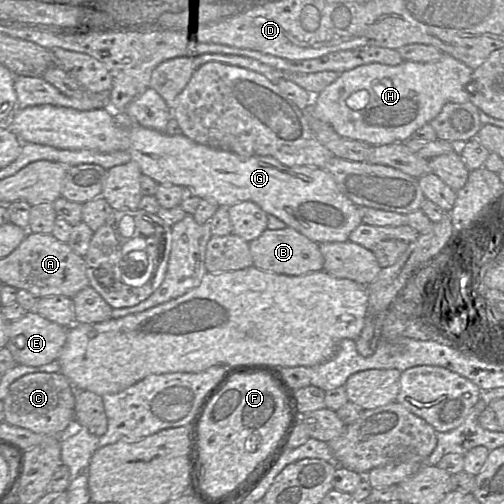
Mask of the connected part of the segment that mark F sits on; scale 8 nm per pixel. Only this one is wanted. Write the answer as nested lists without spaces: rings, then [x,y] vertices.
[[[265,374],[235,375],[205,409],[199,425],[200,486],[213,501],[220,501],[245,485],[275,451],[288,421],[283,395]]]

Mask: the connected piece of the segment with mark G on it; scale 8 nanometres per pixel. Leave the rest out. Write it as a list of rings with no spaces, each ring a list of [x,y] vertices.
[[[39,105],[16,110],[5,124],[23,143],[35,143],[63,150],[92,150],[100,153],[125,151],[130,154],[143,175],[159,185],[176,185],[190,189],[202,200],[214,202],[219,207],[229,208],[242,202],[253,202],[266,214],[283,221],[317,244],[325,242],[345,242],[350,233],[362,221],[359,206],[347,198],[338,188],[333,176],[325,169],[292,166],[288,167],[273,157],[241,157],[235,153],[212,149],[198,144],[184,135],[169,136],[165,133],[146,129],[138,125],[130,128],[120,126],[109,109],[78,111],[52,105]]]

